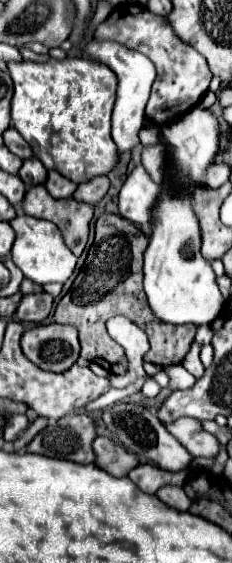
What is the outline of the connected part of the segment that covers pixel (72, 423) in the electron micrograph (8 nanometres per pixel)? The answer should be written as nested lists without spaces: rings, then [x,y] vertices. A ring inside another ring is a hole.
[[[68,414],[56,422],[50,422],[28,444],[28,452],[90,464],[96,458],[92,450],[94,438],[96,426],[88,414]]]

